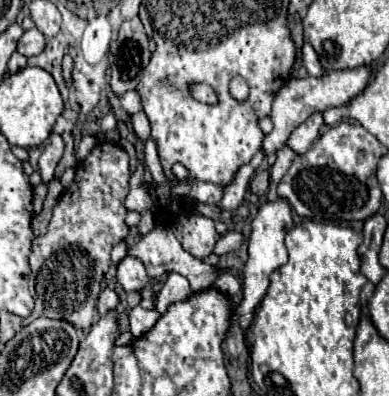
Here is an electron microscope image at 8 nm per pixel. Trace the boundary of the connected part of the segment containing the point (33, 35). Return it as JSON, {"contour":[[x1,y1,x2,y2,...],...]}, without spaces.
{"contour":[[32,27,32,29,24,31,24,35,22,35,20,41,18,41,18,49,16,49,16,51,18,51,20,55,24,55,24,57,34,57,34,55,42,53,44,45,46,45,44,35,42,35,36,27]]}

